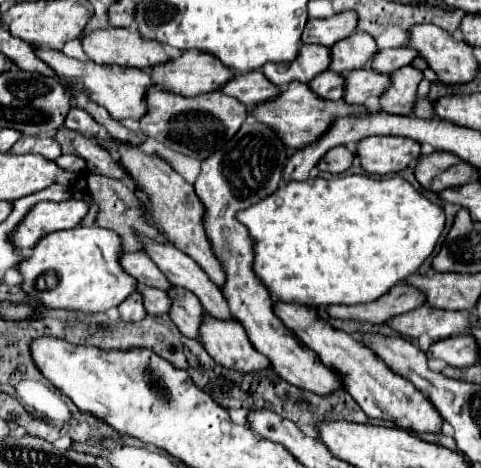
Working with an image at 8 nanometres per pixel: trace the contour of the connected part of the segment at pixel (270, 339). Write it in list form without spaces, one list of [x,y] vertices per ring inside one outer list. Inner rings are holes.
[[[248,117],[240,131],[222,149],[210,155],[210,159],[202,161],[202,173],[194,183],[194,189],[204,205],[206,237],[226,273],[222,295],[228,301],[230,313],[242,323],[254,349],[268,357],[272,369],[282,379],[296,387],[304,387],[306,391],[326,395],[338,389],[338,375],[330,371],[312,349],[306,345],[302,347],[298,337],[272,311],[270,293],[262,289],[258,279],[254,279],[254,271],[250,271],[250,259],[254,255],[250,255],[250,239],[246,239],[246,227],[236,221],[238,209],[246,209],[276,191],[286,157],[286,145],[278,139],[274,129],[264,127],[262,123]]]

